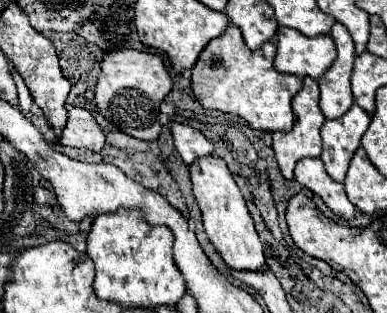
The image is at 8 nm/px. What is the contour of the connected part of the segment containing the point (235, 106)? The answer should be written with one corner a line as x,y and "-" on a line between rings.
236,25
210,41
192,67
192,91
198,103
206,109
218,109
242,117
252,129
260,131
290,131
294,123
292,99
302,89
302,79
296,75
278,73
274,69
276,45
264,43
260,49
250,51

